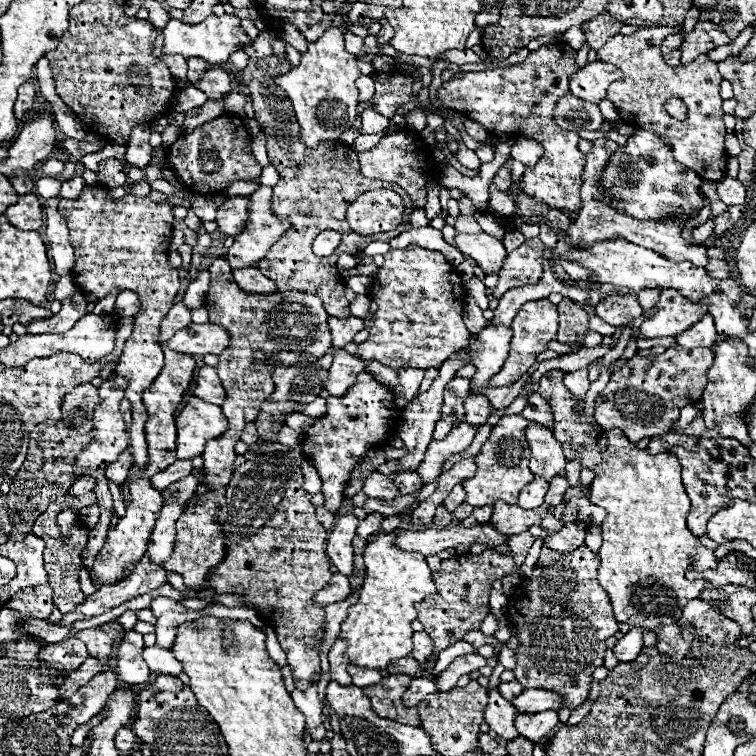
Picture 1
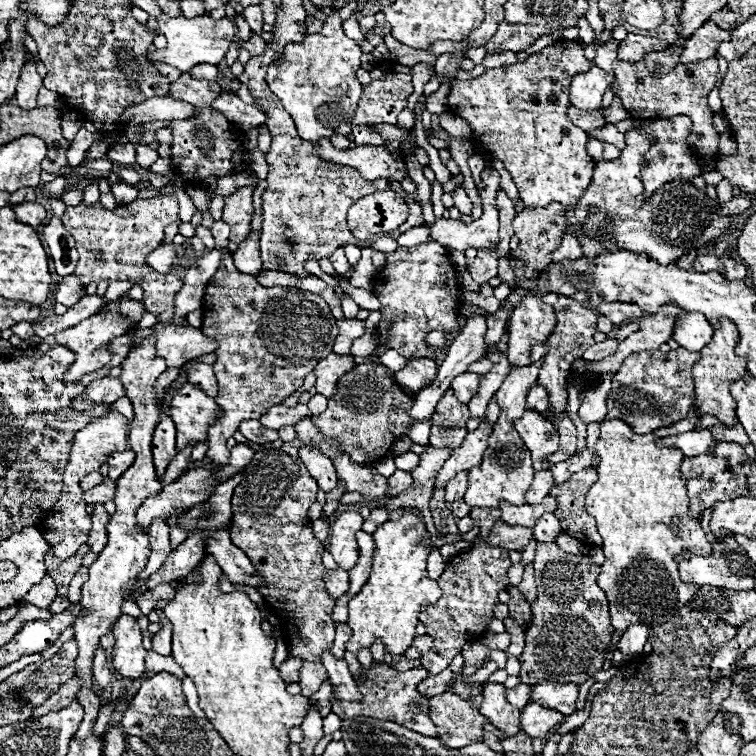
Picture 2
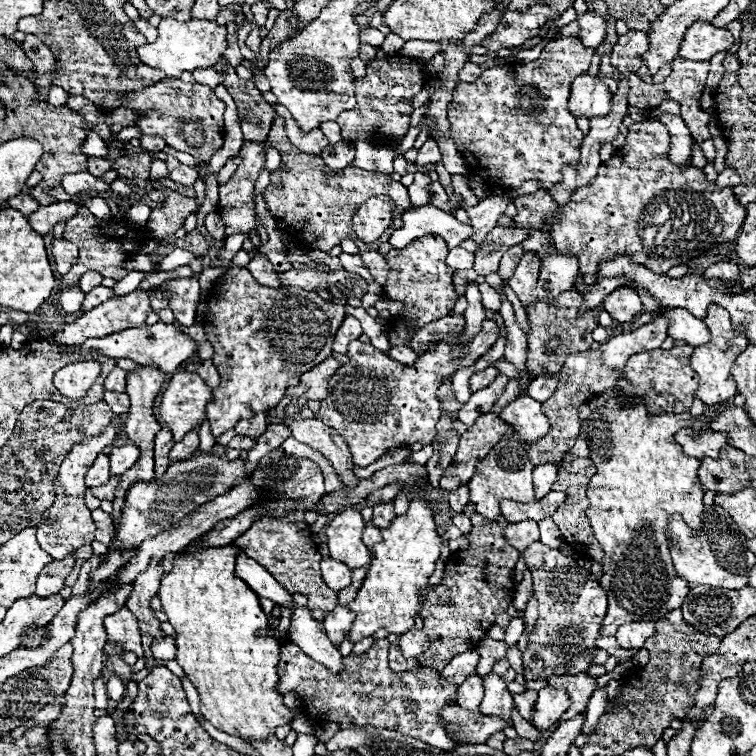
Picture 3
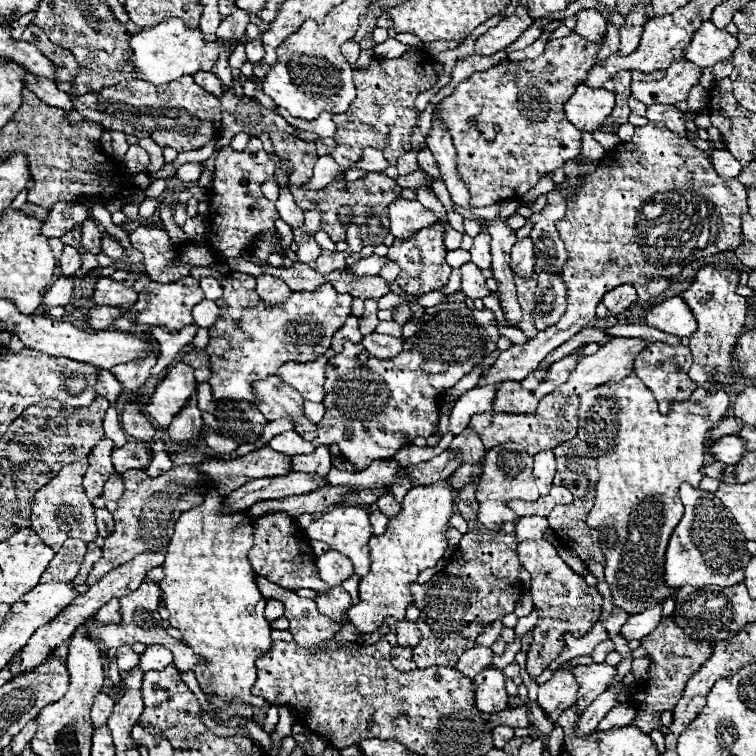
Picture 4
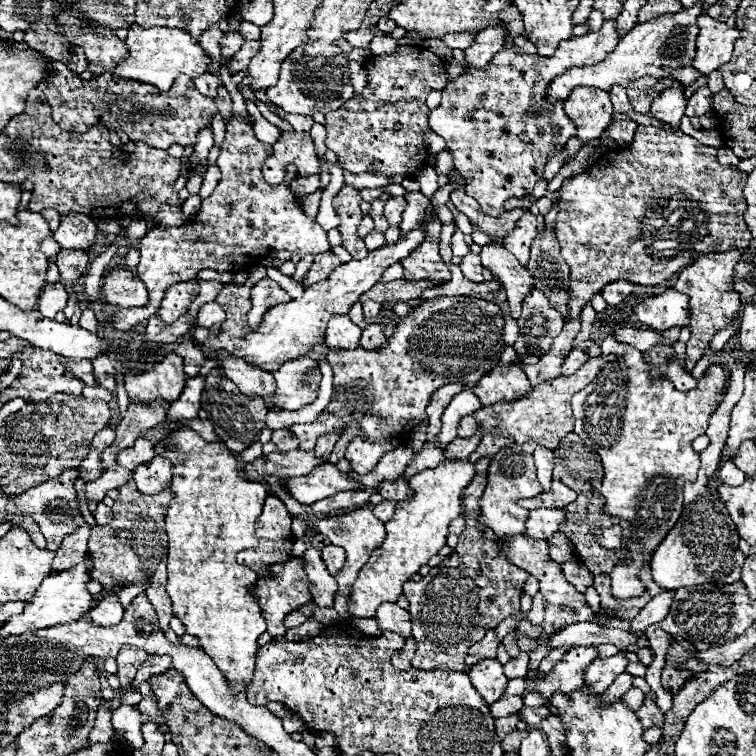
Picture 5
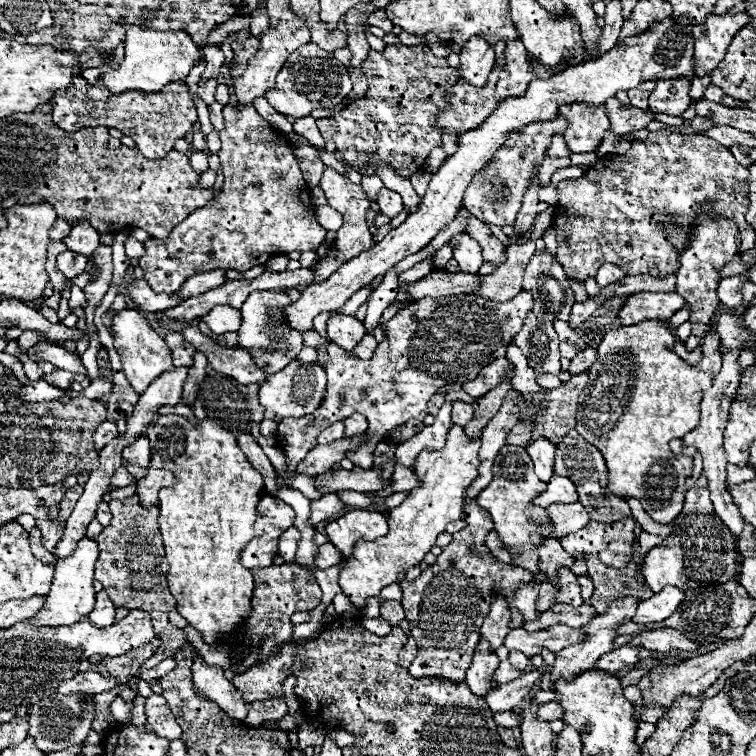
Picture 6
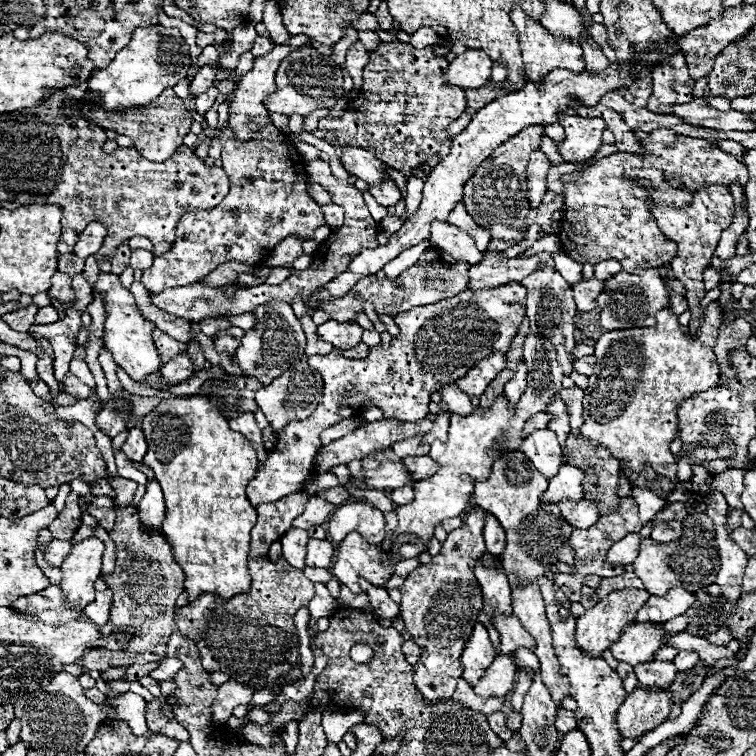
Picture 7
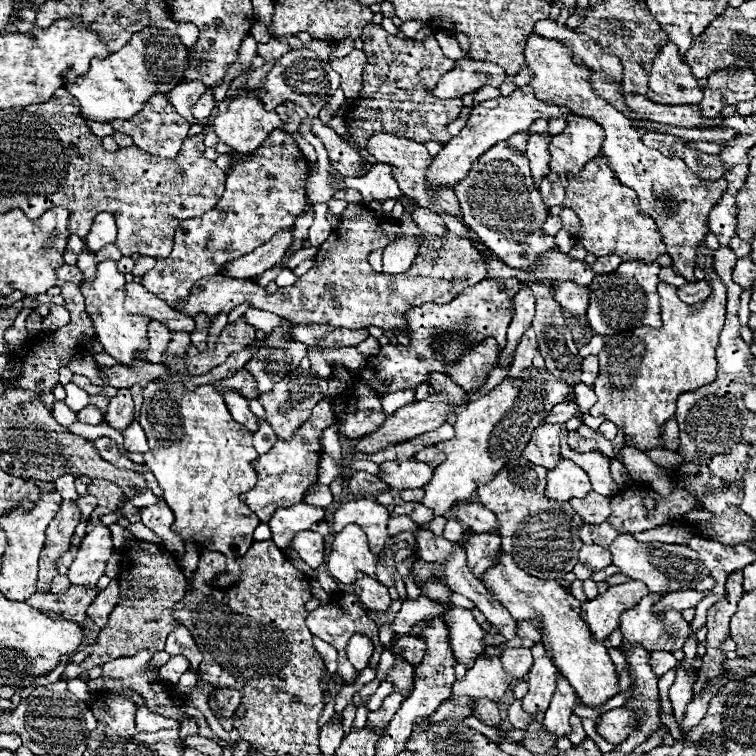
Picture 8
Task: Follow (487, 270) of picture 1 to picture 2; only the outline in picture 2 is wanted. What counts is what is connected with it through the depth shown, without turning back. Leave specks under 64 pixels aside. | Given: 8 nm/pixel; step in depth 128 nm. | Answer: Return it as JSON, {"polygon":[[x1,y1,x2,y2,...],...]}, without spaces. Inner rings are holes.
{"polygon":[[484,170,480,174,480,202,482,202,483,214,480,220,472,222,472,224,462,224,460,220,436,220,434,226,430,226,432,238,440,244,444,244,444,248,448,248,450,252,454,250,462,250,466,252,468,248,476,248,476,250,492,250,498,246,498,210,496,208,496,190,500,186,500,176,496,170]]}

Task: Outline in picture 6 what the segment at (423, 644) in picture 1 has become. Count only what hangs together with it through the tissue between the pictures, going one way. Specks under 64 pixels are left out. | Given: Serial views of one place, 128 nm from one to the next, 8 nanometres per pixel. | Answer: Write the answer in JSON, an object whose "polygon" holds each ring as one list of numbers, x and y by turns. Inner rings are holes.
{"polygon":[[388,600,380,606,380,616,390,624,390,626,398,626,406,616,404,616,404,610,402,610,402,604,400,602,394,602,394,600]]}

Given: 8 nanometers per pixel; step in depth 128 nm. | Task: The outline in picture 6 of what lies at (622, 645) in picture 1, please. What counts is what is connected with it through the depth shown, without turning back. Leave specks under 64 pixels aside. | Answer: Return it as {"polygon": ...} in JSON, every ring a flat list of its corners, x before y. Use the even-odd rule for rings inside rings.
{"polygon":[[664,588,658,594,654,594,652,598,638,604,638,610,636,610,636,616,632,618,632,622,636,622,636,624,662,622,676,612,682,598,684,598,684,592,680,588]]}

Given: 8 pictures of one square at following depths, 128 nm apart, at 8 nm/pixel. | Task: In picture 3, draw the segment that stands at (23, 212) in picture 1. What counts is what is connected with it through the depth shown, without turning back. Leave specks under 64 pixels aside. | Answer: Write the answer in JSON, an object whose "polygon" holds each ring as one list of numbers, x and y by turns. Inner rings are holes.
{"polygon":[[54,202,48,206,40,206,36,212,32,212,26,218,38,234,50,234,56,222,72,218,76,210,78,210,76,202]]}

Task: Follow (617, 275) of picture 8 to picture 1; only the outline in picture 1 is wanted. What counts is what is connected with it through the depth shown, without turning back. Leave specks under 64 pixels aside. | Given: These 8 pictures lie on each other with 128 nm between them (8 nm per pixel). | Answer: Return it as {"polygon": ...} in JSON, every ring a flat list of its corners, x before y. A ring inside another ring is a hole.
{"polygon":[[704,316,700,322,690,326,686,332,676,336,678,346,682,348,710,348,716,344,716,330,714,330,714,320,712,316]]}

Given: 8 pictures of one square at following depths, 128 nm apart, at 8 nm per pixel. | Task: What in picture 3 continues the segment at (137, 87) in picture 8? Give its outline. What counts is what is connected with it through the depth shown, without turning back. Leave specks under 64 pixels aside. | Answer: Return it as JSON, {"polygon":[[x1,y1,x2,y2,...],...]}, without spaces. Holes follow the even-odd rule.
{"polygon":[[162,18,158,24,158,40,138,48,138,56,144,64,166,72,168,78,178,78,182,72,194,72,196,68,216,66,226,50,226,26,218,26,210,20,178,22,174,18]]}

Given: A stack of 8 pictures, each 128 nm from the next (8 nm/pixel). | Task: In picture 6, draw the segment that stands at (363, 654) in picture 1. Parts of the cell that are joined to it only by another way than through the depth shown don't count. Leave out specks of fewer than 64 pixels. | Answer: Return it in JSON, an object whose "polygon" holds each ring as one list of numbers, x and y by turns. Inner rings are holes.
{"polygon":[[452,426,448,442,442,450,422,452,416,458,414,468,422,484,412,490,398,508,390,510,390,532,378,540,360,540,352,558,348,560,348,568,340,572,342,592,356,608,362,610,366,600,378,596,382,588,402,582,406,570,418,566,424,560,424,556,436,544,436,536,446,530,446,524,460,520,466,488,478,478,478,448,480,440,470,440,464,436,462,426]]}

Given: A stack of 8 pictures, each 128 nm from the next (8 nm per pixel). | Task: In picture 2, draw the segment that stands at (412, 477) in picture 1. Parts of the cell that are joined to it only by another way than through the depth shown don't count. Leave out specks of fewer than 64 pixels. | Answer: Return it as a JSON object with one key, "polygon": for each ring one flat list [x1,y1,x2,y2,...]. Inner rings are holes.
{"polygon":[[396,470,390,478,388,478,388,498,390,496,396,496,400,492,404,492,406,488,412,486,412,474,410,472,404,472,404,470]]}

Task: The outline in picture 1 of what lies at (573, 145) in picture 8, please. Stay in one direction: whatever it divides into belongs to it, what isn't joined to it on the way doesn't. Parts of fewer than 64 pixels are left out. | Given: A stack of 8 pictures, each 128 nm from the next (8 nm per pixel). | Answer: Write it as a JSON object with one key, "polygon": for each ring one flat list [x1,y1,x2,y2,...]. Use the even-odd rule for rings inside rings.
{"polygon":[[590,62,570,76,570,92,582,100,598,104,606,98,606,90,612,82,624,78,622,72,604,62]]}

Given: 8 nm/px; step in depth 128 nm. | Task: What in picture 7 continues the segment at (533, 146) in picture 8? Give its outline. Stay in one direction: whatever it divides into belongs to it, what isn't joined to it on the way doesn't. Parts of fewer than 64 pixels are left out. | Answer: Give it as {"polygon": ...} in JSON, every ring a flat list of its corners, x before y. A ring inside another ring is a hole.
{"polygon":[[536,150,530,156,530,164,526,170,528,180,528,202,532,208,536,208,542,202,542,196,546,192,546,174,550,170,550,162,546,160,544,152]]}

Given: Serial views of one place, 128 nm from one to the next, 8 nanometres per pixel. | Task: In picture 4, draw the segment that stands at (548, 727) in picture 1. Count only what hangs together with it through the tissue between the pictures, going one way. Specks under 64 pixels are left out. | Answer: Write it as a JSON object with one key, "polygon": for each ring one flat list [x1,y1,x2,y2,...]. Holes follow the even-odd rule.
{"polygon":[[556,670,552,680,540,684,538,704,548,716,548,720,556,722,560,712,564,712,576,702,576,692,578,692,578,684,572,676,572,670]]}

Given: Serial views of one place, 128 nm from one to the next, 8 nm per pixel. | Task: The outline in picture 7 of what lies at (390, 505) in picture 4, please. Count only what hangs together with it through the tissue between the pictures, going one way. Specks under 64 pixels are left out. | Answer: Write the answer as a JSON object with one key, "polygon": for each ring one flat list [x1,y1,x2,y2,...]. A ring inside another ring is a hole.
{"polygon":[[416,456,416,458,404,458,402,464,408,468,408,474,412,476,412,480,422,480,432,476,438,470,438,464,428,458,428,456]]}

